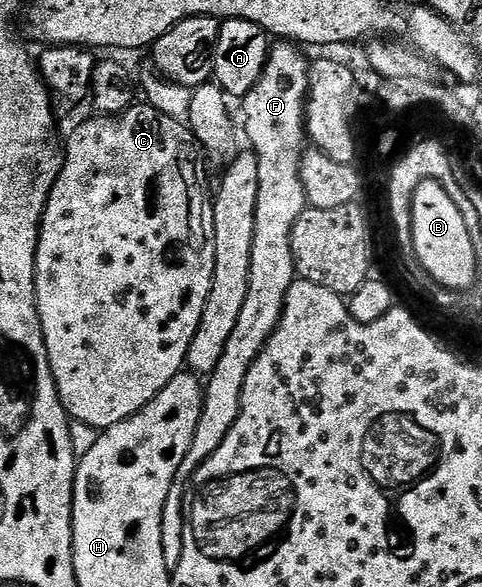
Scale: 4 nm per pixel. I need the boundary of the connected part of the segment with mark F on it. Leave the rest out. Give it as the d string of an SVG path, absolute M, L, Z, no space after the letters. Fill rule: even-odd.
M274 42L259 81L243 100L248 146L259 161L259 197L255 211L255 237L251 243L251 277L247 285L247 301L243 301L239 321L235 321L235 329L223 349L223 357L219 357L219 365L215 365L207 377L206 383L209 384L204 384L201 416L191 449L187 457L183 457L183 465L179 465L179 473L175 473L175 481L163 505L163 561L171 569L177 567L183 557L187 488L197 468L217 455L219 445L223 445L231 433L241 412L247 373L251 373L251 367L275 333L283 317L287 293L298 278L291 233L295 229L295 221L299 221L309 206L307 193L303 189L301 159L307 150L306 102L309 98L311 64L301 51L304 50L292 42Z

